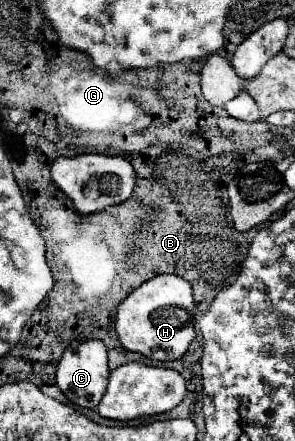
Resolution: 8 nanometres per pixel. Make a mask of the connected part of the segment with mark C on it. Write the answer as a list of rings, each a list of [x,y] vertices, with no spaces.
[[[75,340],[65,348],[57,366],[57,386],[73,404],[83,408],[97,408],[107,390],[107,382],[107,348],[101,340]]]

